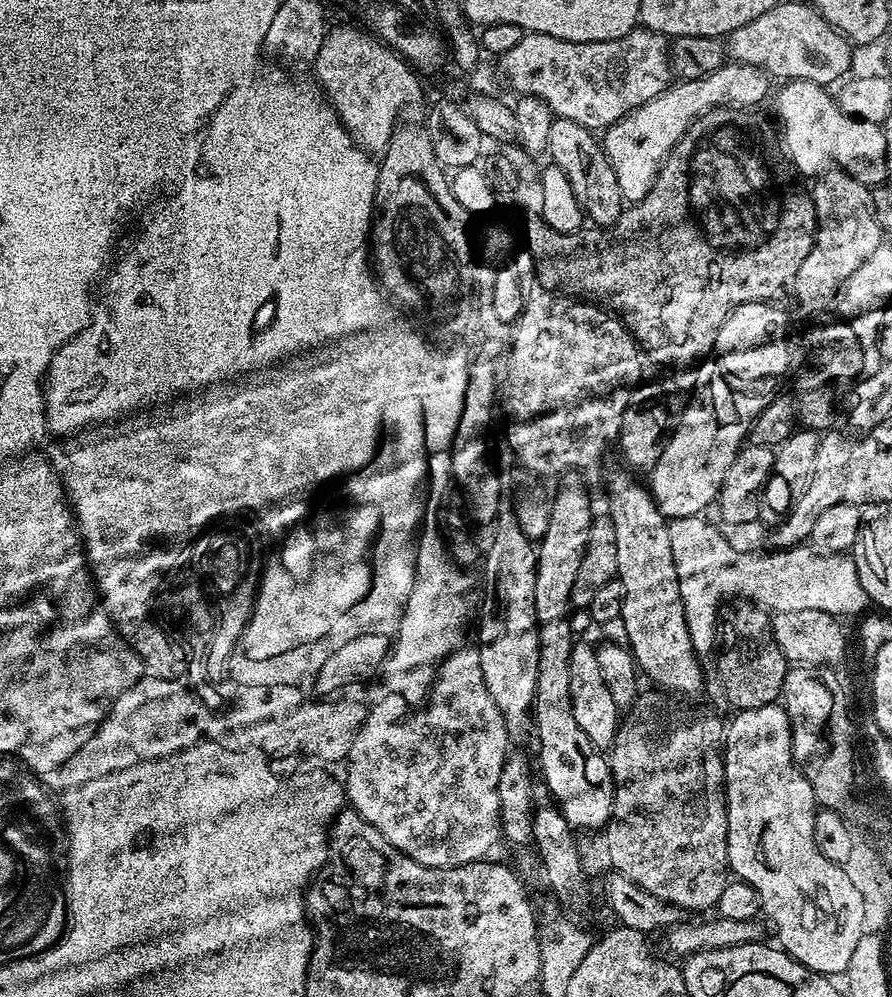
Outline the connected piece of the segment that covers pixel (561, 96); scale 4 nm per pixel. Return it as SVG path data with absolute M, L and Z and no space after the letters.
M643 26L633 28L621 40L589 44L525 32L518 46L510 46L499 57L500 72L516 94L537 96L546 102L553 117L603 130L670 87L674 73L668 60L669 47L669 37Z

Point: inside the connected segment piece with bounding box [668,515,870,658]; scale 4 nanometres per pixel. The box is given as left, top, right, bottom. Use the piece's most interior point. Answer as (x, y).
(710, 572)

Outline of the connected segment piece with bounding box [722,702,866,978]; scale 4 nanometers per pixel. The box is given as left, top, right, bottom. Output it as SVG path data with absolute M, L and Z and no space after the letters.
M783 703L740 710L726 724L724 733L724 801L728 804L728 867L737 881L744 881L757 891L760 912L776 931L779 947L812 972L829 978L847 973L854 949L865 935L863 912L866 897L853 888L849 873L830 862L818 850L814 822L818 805L810 782L800 772L792 756L792 723Z

